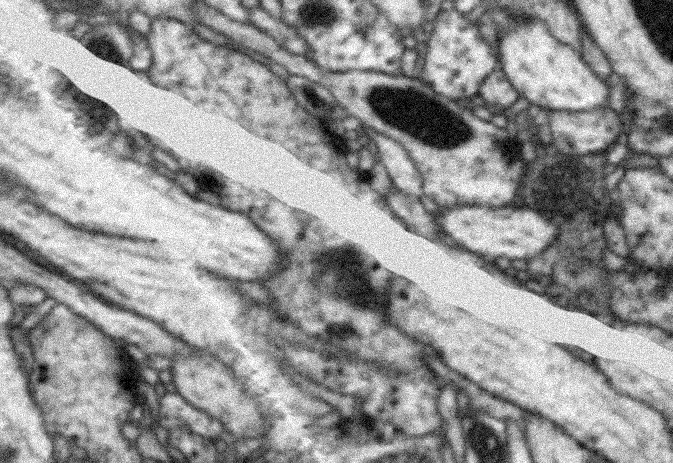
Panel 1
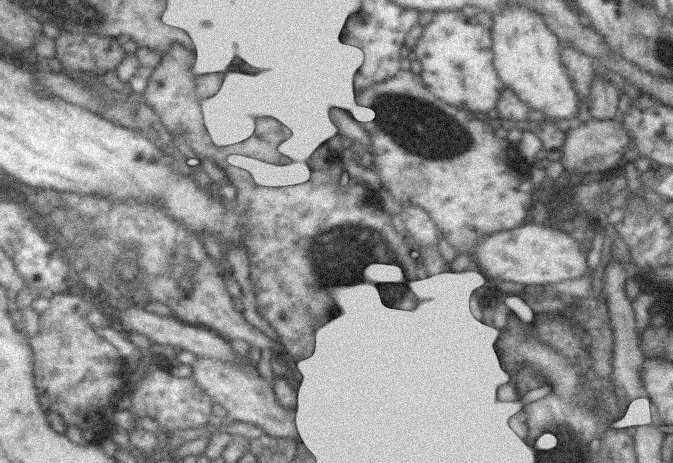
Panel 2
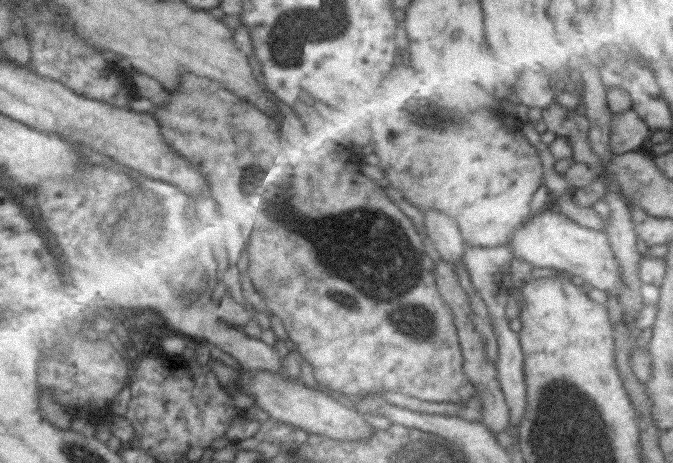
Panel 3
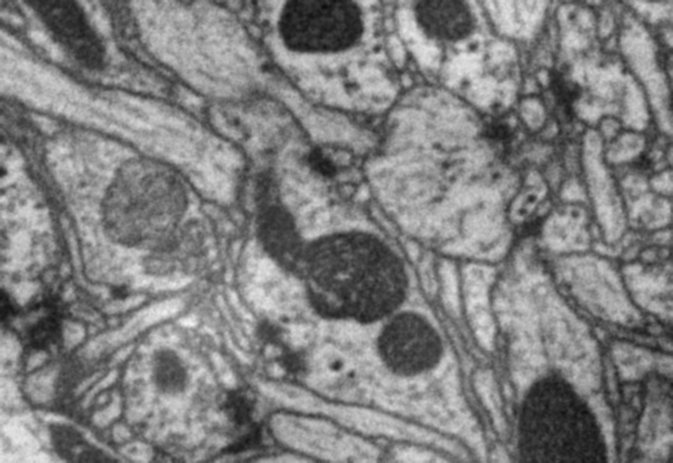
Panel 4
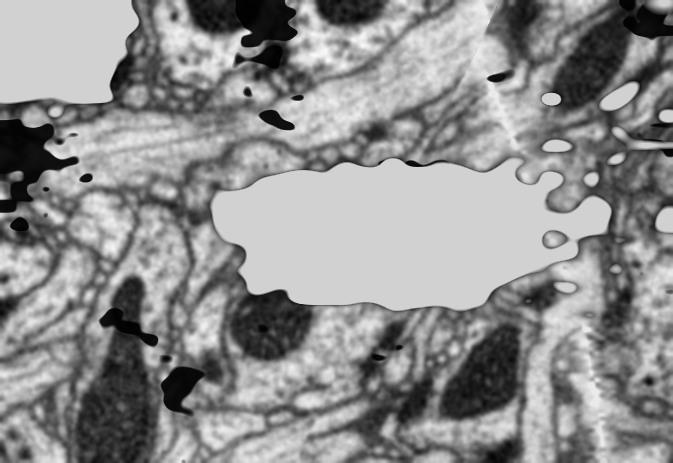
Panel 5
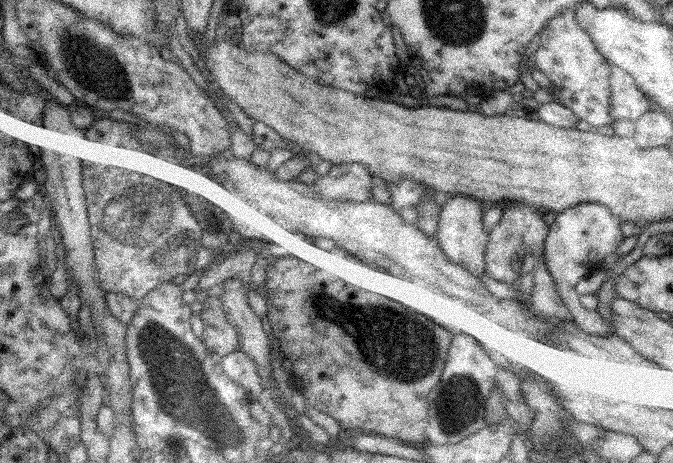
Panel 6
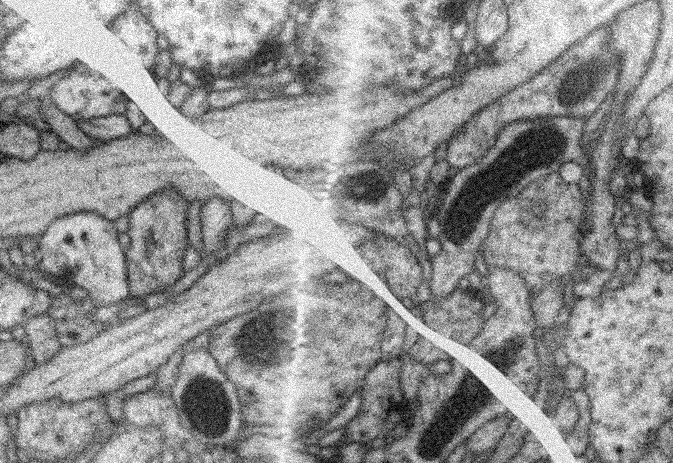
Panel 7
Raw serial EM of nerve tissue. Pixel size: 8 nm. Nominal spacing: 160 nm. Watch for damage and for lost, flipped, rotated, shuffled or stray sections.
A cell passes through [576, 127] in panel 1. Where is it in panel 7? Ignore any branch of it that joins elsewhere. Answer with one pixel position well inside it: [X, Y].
[17, 141]

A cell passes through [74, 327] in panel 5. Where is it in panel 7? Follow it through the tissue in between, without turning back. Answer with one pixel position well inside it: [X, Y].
[88, 249]

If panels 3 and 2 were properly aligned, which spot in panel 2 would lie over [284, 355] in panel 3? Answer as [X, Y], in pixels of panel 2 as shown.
[274, 371]

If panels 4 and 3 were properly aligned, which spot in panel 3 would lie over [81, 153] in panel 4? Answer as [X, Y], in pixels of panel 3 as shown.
[71, 169]

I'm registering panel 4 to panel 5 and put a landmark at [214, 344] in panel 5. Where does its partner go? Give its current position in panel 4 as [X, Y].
[462, 366]

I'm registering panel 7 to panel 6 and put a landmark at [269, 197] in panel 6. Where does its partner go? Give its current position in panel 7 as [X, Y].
[412, 204]

